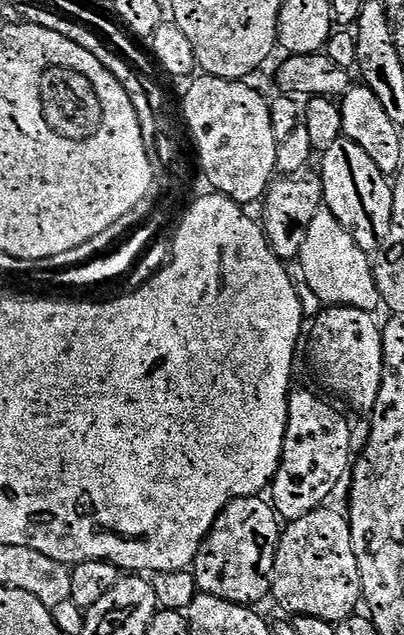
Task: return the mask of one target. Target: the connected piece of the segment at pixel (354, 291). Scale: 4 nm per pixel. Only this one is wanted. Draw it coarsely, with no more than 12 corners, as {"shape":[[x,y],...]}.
{"shape":[[326,210],[298,261],[324,306],[375,313],[373,261]]}

